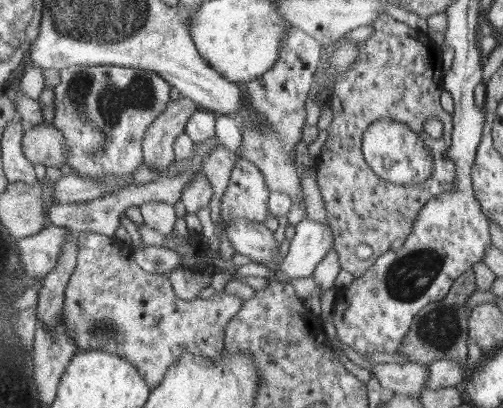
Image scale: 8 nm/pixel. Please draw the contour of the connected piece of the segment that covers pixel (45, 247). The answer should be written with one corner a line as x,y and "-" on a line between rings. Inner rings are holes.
50,223
36,235
17,240
20,261
29,277
43,278
54,269
69,229

